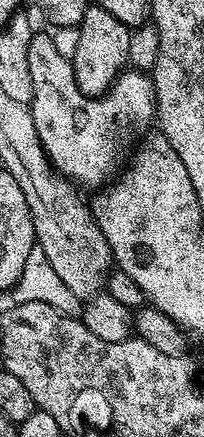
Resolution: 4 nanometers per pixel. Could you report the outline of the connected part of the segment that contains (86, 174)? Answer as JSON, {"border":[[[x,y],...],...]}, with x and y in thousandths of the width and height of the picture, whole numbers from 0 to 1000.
{"border":[[[240,76],[152,78],[137,167],[157,167],[167,215],[137,243],[250,382],[402,432],[534,421],[603,380],[618,325],[672,300],[711,302],[711,291],[760,279],[750,178],[623,158],[500,217],[422,217],[392,195],[373,195],[358,142],[294,130]]]}

